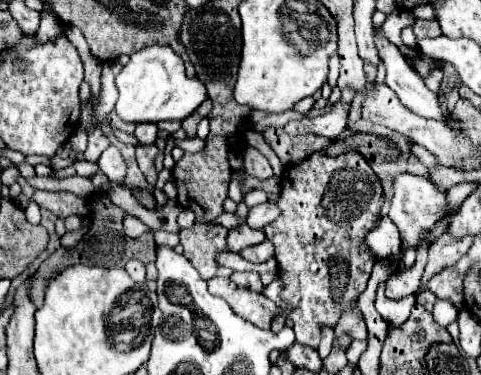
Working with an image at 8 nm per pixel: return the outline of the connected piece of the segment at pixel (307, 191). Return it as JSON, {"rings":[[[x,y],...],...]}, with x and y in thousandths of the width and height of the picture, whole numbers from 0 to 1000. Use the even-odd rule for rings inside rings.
{"rings":[[[672,403],[651,408],[634,429],[593,451],[593,467],[584,477],[584,520],[576,531],[576,552],[584,557],[584,573],[547,605],[551,632],[572,653],[580,739],[593,755],[584,792],[588,792],[588,803],[609,813],[609,829],[584,829],[568,813],[568,803],[547,792],[543,781],[526,781],[518,771],[493,765],[493,760],[484,760],[484,749],[476,749],[468,739],[435,744],[435,781],[468,797],[497,845],[514,851],[518,861],[526,861],[543,877],[563,877],[568,845],[576,835],[588,835],[613,867],[613,909],[659,931],[663,904],[667,904],[667,867],[696,872],[709,835],[726,813],[734,813],[763,765],[763,744],[771,733],[775,707],[784,701],[784,680],[763,659],[759,632],[771,621],[784,584],[792,579],[788,563],[796,552],[796,536],[800,536],[800,515],[796,515],[792,483],[784,477],[784,467],[767,445],[767,435],[746,408],[726,403],[705,419],[684,419]],[[672,531],[680,541],[680,573],[667,547]]]}

